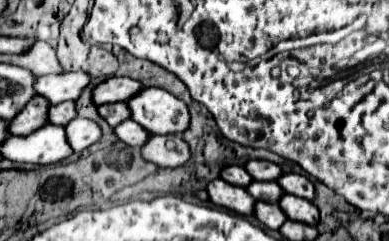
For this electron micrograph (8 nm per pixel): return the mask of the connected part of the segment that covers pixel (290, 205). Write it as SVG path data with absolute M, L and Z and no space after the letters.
M285 193L279 199L279 207L287 215L287 219L301 221L301 223L307 223L307 225L317 225L317 221L319 221L317 207L307 199L301 199L301 197Z

